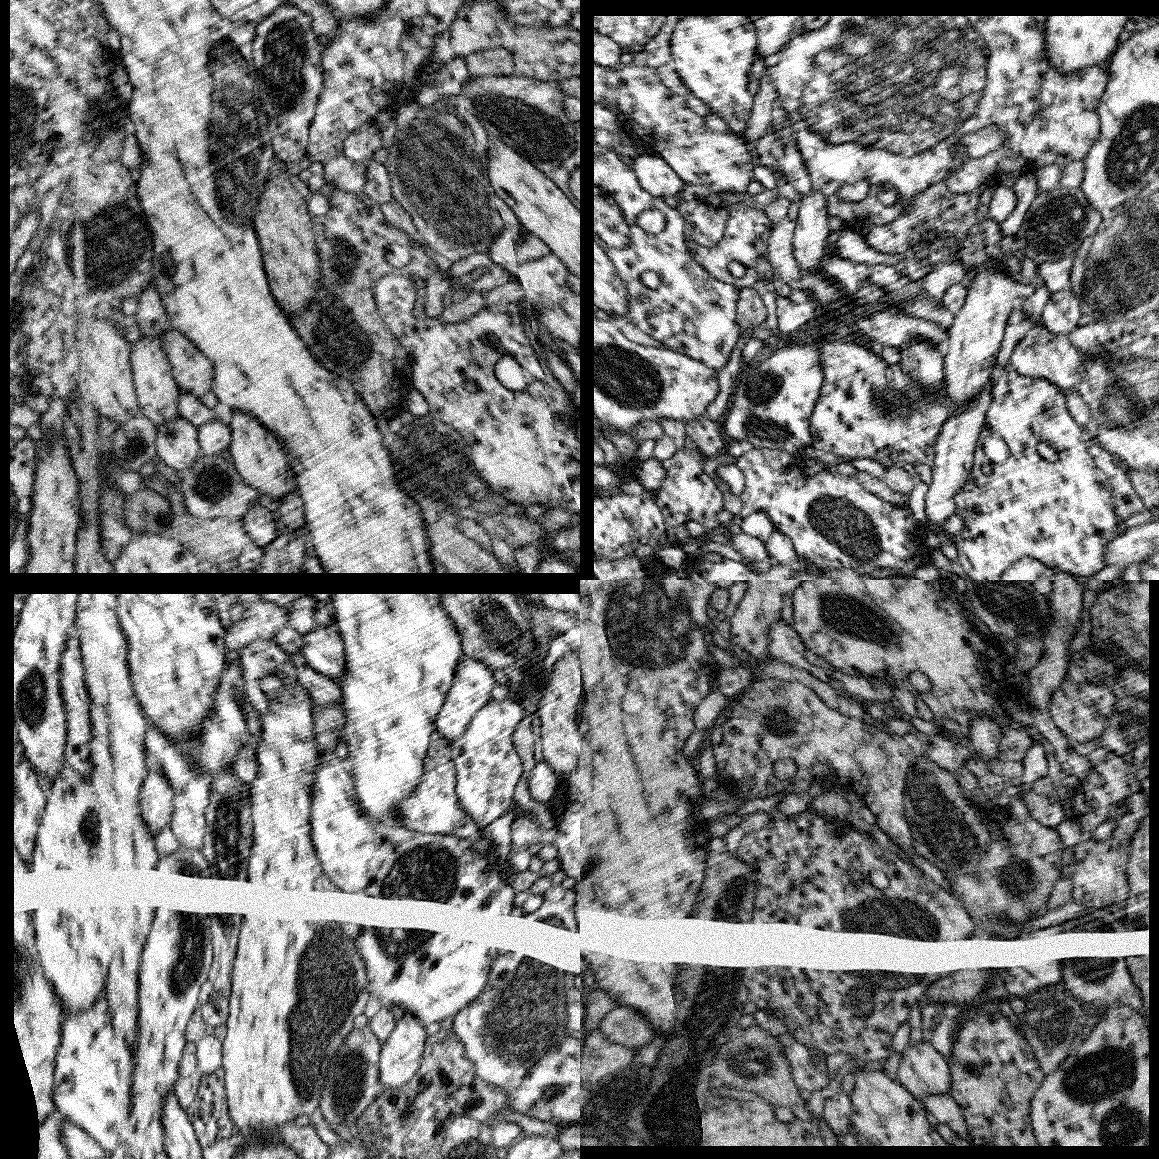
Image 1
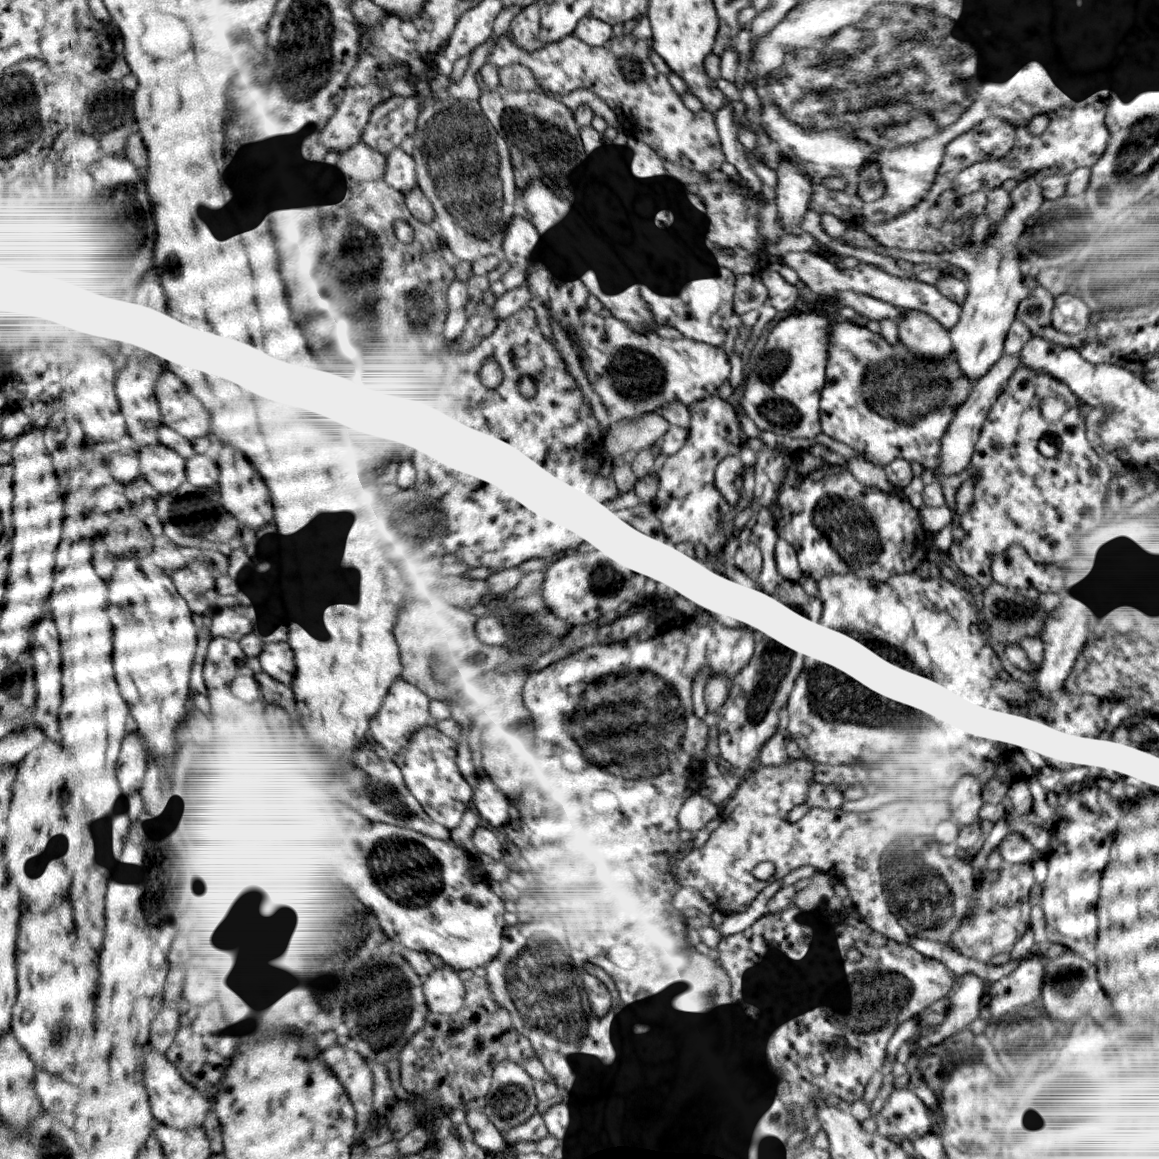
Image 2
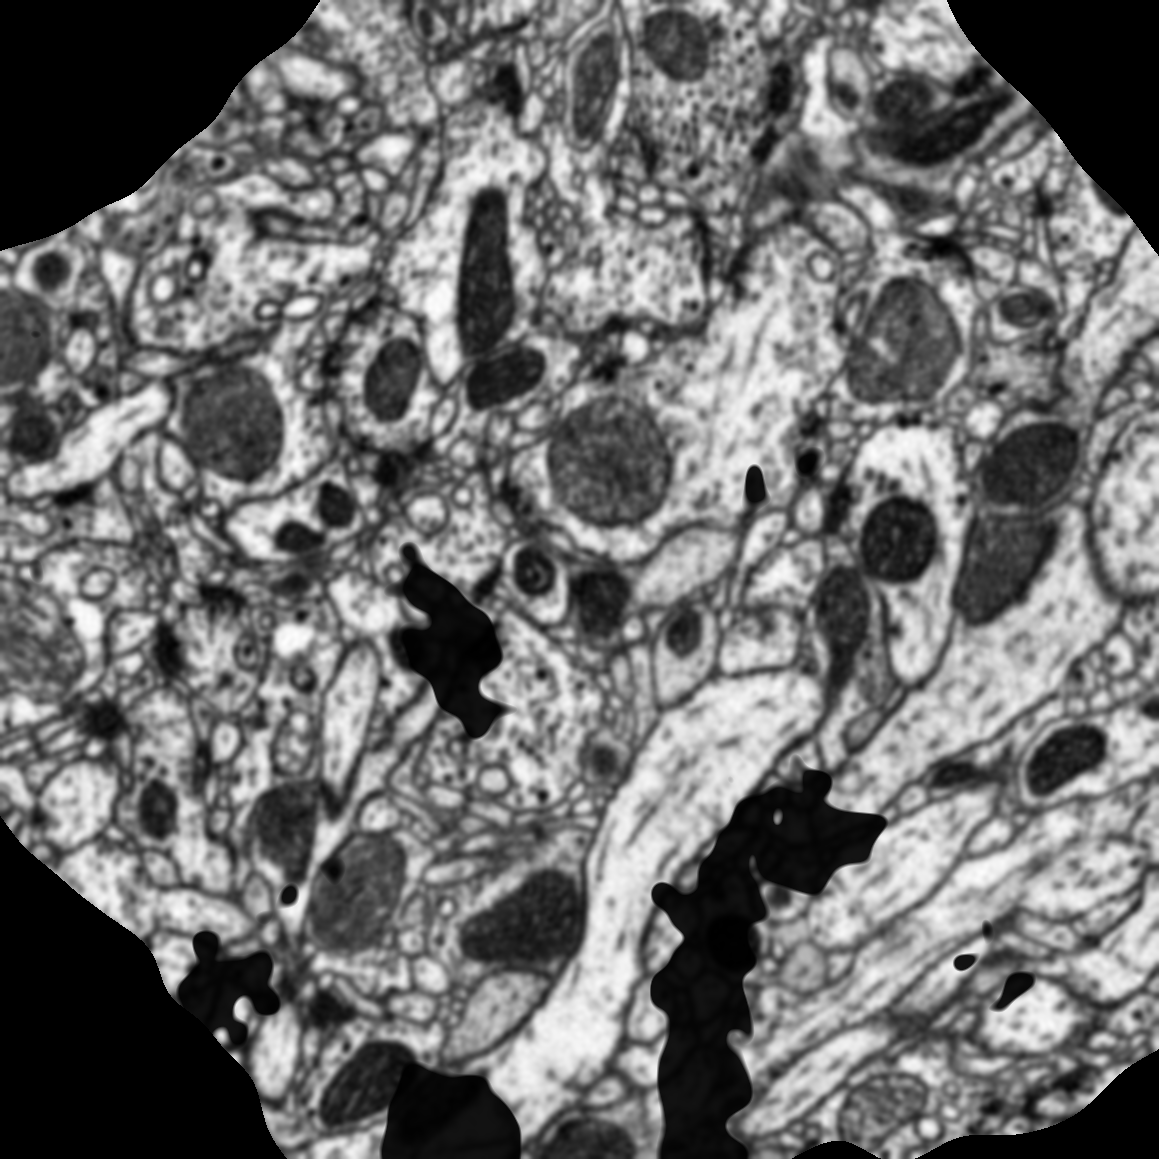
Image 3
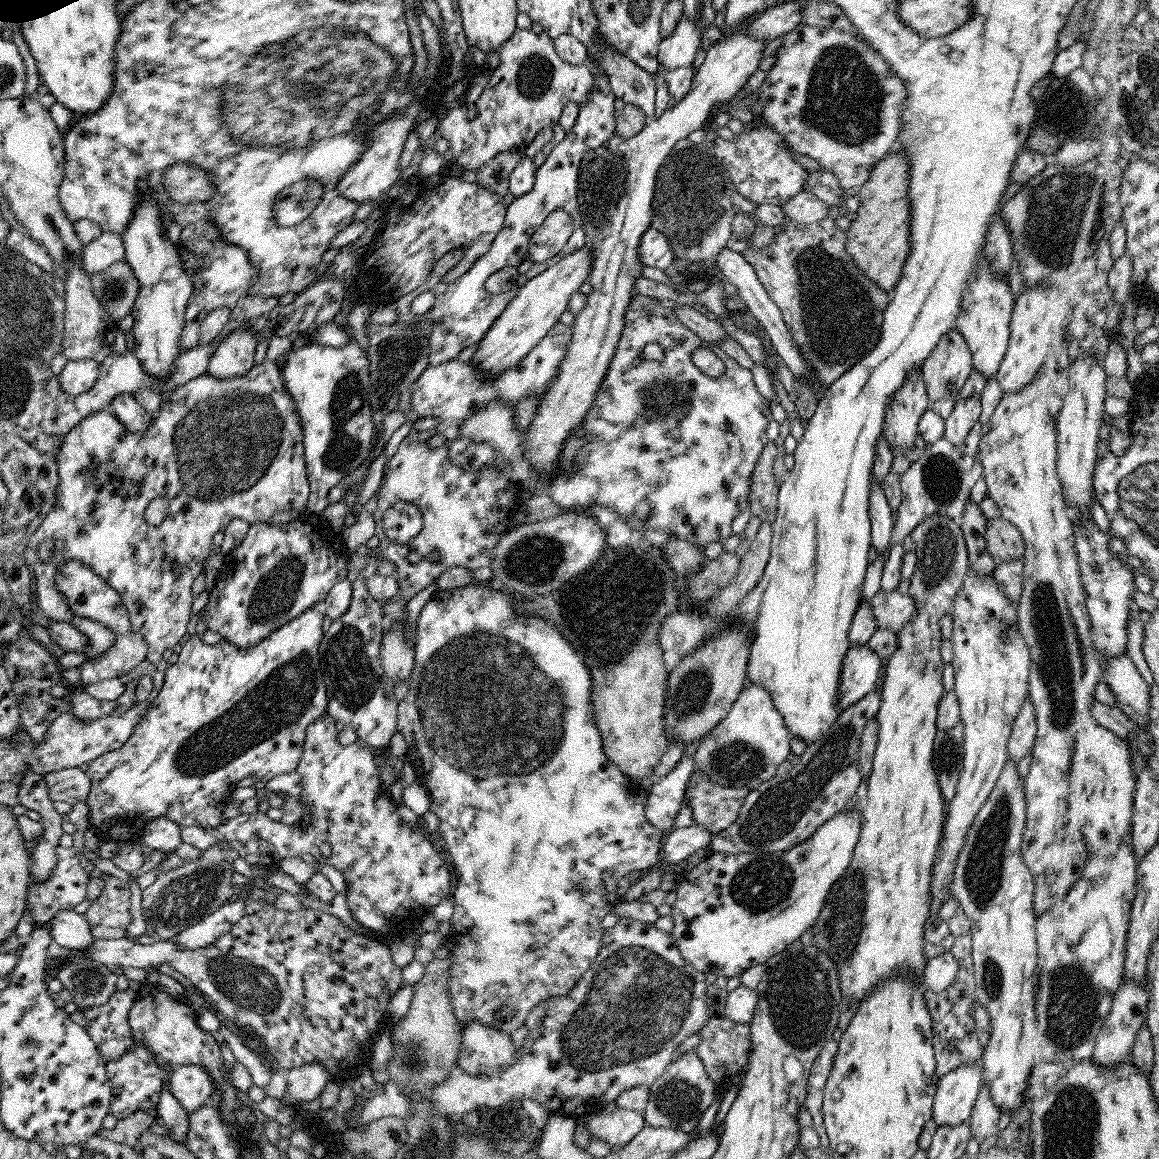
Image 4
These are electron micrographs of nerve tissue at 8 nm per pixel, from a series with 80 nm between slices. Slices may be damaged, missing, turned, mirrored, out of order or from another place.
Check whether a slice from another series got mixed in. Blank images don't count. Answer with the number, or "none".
none

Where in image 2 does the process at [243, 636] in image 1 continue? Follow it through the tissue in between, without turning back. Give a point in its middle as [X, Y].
[234, 623]

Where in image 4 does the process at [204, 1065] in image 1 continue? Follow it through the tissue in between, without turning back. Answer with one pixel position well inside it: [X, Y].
[937, 974]

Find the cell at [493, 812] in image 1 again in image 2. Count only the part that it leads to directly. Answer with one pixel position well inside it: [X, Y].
[431, 771]

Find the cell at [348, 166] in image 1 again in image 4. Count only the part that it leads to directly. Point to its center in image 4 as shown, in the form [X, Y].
[803, 208]

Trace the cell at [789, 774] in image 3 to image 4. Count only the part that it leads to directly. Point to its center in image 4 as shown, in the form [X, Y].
[858, 673]

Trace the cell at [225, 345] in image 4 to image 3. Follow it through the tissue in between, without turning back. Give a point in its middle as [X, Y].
[178, 470]

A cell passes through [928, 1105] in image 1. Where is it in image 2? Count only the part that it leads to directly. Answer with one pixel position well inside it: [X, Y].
[927, 1147]

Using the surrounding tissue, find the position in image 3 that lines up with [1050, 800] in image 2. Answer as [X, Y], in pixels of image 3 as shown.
[493, 58]

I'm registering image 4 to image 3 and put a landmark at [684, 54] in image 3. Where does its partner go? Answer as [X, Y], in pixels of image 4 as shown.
[261, 987]

